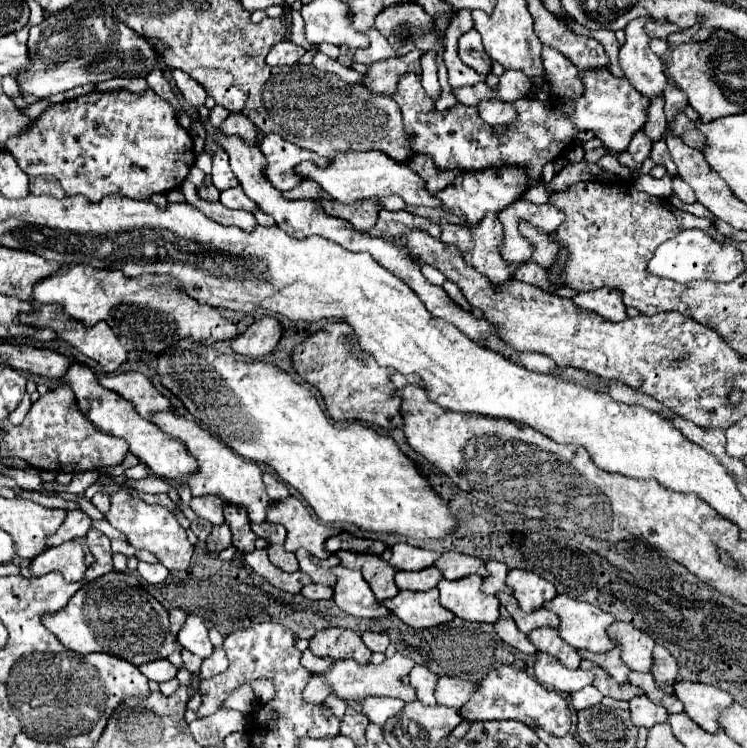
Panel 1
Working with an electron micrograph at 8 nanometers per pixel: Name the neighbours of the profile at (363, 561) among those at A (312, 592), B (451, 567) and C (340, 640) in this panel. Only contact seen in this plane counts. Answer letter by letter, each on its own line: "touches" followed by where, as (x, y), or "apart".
A: apart
B: apart
C: apart

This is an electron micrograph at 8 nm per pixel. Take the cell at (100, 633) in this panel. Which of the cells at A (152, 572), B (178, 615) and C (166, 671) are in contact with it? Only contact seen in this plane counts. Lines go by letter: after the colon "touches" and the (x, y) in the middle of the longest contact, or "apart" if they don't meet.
A: touches (139, 577)
B: touches (169, 624)
C: touches (153, 660)

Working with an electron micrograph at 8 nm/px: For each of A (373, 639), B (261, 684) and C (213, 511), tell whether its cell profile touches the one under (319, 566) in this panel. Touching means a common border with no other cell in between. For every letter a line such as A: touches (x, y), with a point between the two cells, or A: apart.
A: apart
B: apart
C: apart

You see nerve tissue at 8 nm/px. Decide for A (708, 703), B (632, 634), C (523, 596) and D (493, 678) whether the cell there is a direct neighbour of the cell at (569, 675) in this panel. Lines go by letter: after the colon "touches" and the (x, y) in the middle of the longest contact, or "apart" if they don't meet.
A: apart
B: apart
C: apart
D: touches (546, 687)

